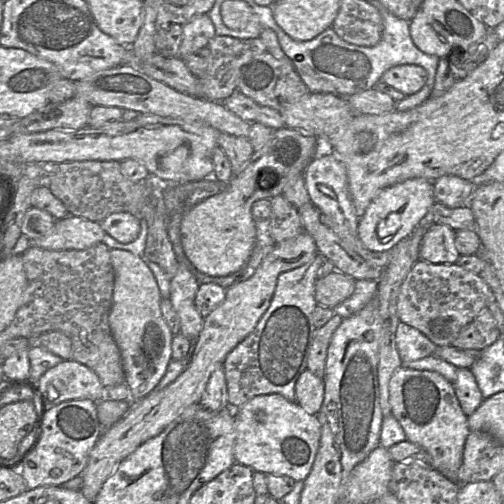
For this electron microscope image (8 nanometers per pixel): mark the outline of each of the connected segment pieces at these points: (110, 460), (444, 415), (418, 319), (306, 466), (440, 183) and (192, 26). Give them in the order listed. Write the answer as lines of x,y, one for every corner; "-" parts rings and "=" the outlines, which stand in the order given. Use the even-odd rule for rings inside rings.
303,231
293,238
275,244
250,278
225,290
224,301
203,318
203,328
194,341
189,362
178,378
165,388
153,390
140,400
130,400
130,407
125,415
102,432
80,475
82,479
80,492
87,500
94,503
102,485
122,460
141,444
159,435
185,409
199,403
212,372
217,367
223,366
227,354
254,330
268,309
278,277
284,272
304,266
318,253
312,236
=
400,367
390,379
389,389
391,413
404,429
407,441
425,449
431,457
432,467
446,478
456,481
464,445
471,430
453,383
434,371
=
418,260
403,280
398,298
400,322
423,333
437,347
452,345
460,331
487,307
487,288
480,275
455,264
=
279,394
258,395
234,410
235,462
250,468
253,472
285,475
295,482
305,481
314,463
321,436
321,425
315,415
306,413
295,401
288,401
=
443,175
433,181
436,201
449,208
469,205
475,183
455,175
=
208,14
193,18
183,25
183,39
178,57
184,59
198,49
207,47
215,36
215,27

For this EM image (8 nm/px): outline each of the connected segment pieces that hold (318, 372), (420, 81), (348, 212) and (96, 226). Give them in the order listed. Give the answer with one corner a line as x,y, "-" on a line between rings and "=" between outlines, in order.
334,314
324,326
315,331
308,355
307,369
318,378
324,378
328,347
342,320
339,315
=
399,65
385,71
380,81
409,96
417,93
426,83
427,72
417,65
=
336,154
322,155
312,159
304,171
304,181
311,202
321,213
323,222
369,265
386,268
390,260
390,251
370,251
359,239
359,218
350,196
346,168
=
68,215
56,220
50,233
31,245
47,250
83,250
102,242
105,234
100,222

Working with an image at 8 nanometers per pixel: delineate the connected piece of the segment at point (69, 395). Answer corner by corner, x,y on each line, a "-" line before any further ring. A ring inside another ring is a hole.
63,360
50,368
36,383
43,395
47,410
65,401
90,399
94,402
99,402
106,399
107,388
102,385
98,375
89,367
72,360

